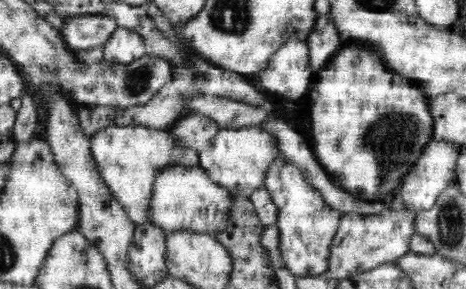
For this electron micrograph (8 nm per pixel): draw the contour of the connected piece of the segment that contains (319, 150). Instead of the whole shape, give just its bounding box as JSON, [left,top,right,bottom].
[307,44,434,201]

